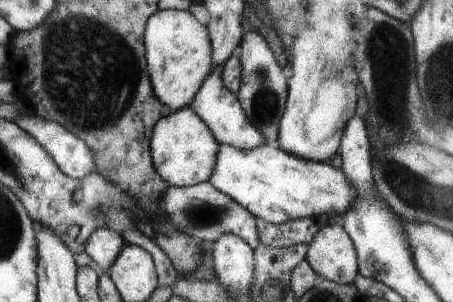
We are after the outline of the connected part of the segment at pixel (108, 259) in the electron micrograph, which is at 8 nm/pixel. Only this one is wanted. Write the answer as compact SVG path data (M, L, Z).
M99 228L89 236L85 252L93 258L93 266L99 272L105 272L111 268L111 264L115 264L117 256L123 252L123 236L107 228Z

